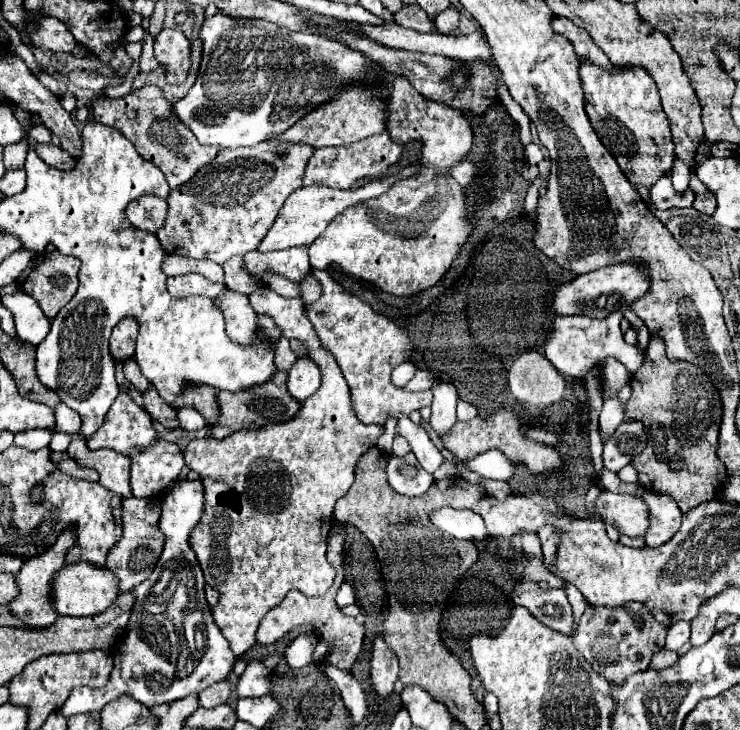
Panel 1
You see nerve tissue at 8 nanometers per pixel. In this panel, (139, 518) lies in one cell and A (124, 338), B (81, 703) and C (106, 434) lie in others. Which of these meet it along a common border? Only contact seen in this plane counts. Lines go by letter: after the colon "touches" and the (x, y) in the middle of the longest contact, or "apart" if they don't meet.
A: apart
B: touches (163, 545)
C: touches (146, 497)

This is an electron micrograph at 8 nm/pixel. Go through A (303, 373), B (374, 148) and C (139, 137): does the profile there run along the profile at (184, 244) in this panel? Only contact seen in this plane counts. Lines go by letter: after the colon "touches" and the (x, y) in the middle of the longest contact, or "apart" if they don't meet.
A: apart
B: touches (306, 166)
C: touches (197, 171)

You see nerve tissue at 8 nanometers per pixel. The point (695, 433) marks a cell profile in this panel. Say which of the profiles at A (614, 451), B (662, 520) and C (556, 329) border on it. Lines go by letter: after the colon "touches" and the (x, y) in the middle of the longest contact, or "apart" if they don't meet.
A: touches (645, 432)
B: touches (676, 503)
C: touches (640, 364)

